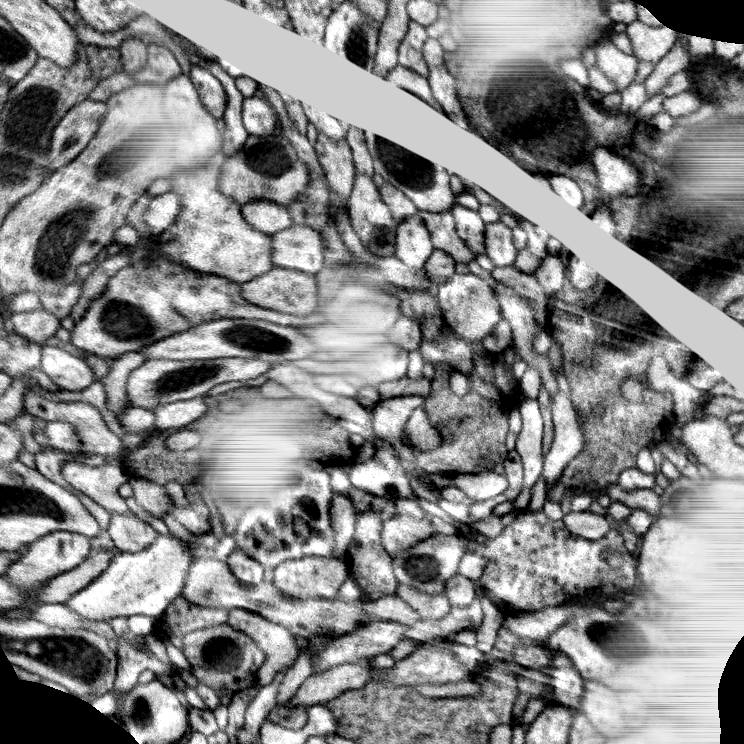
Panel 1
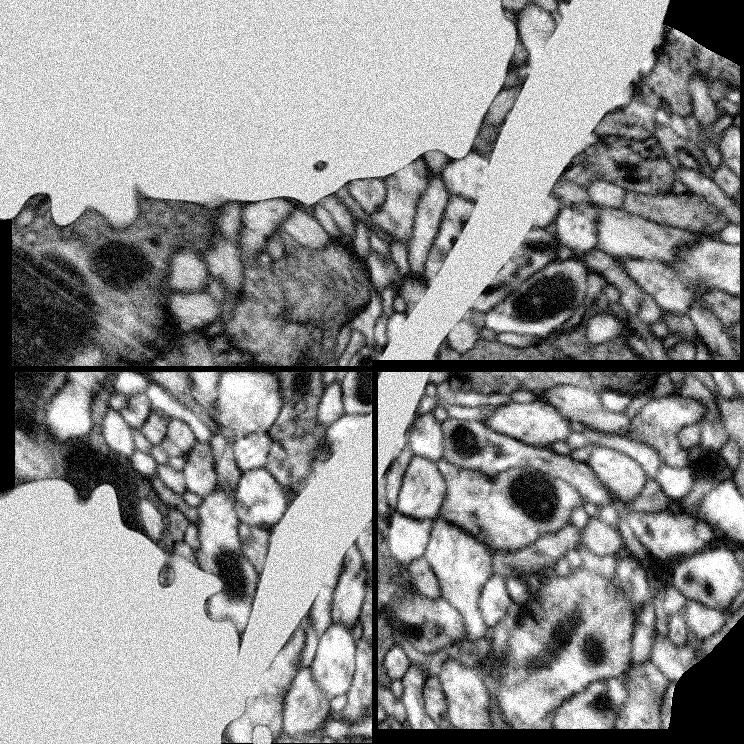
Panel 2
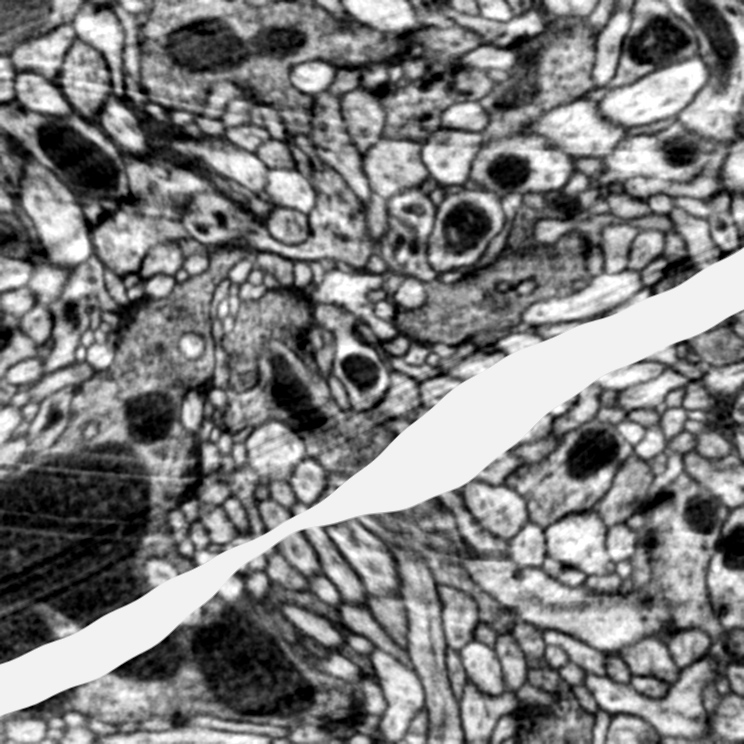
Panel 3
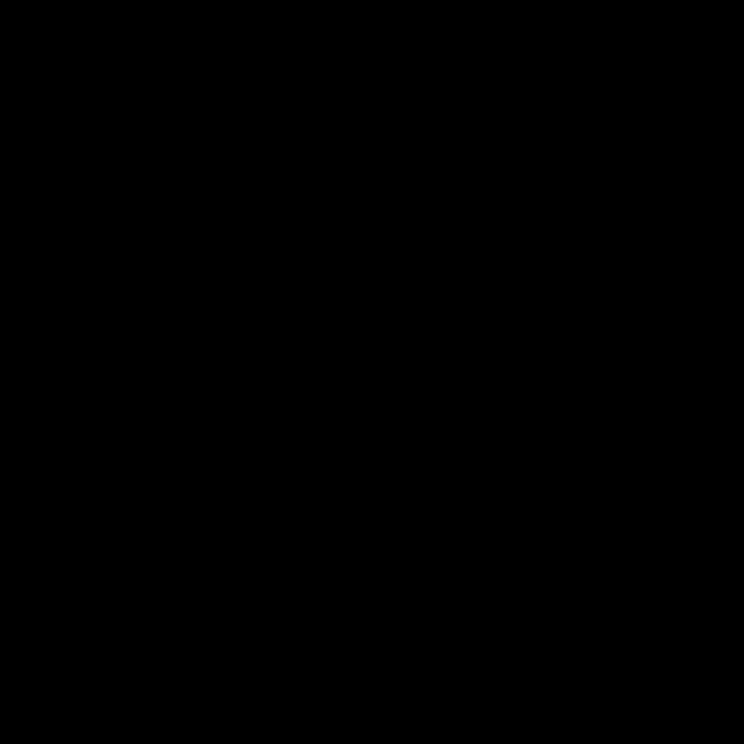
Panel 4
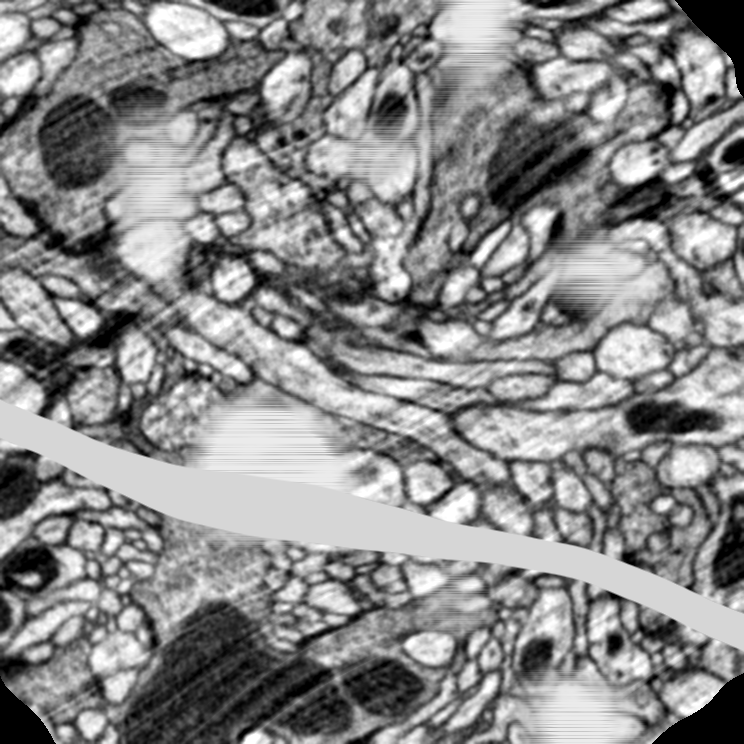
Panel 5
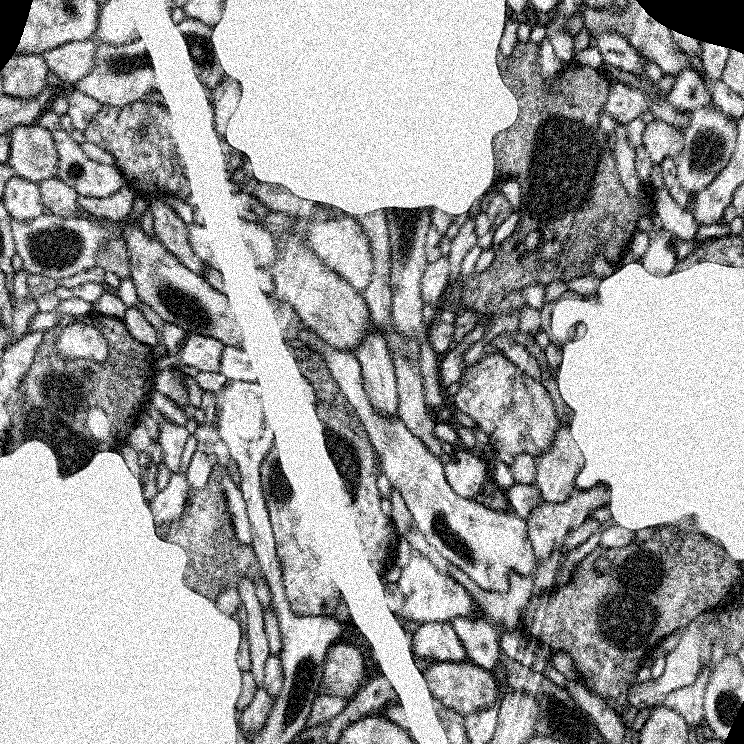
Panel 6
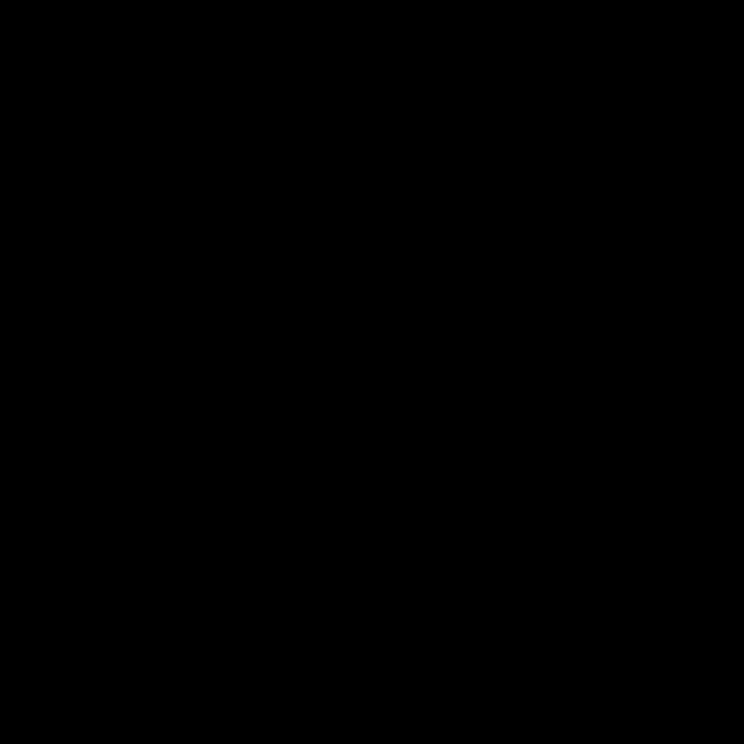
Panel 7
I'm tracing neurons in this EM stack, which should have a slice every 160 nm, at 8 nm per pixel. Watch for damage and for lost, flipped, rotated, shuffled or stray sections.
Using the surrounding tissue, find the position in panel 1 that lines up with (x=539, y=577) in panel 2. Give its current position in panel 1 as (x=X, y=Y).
(x=95, y=246)

